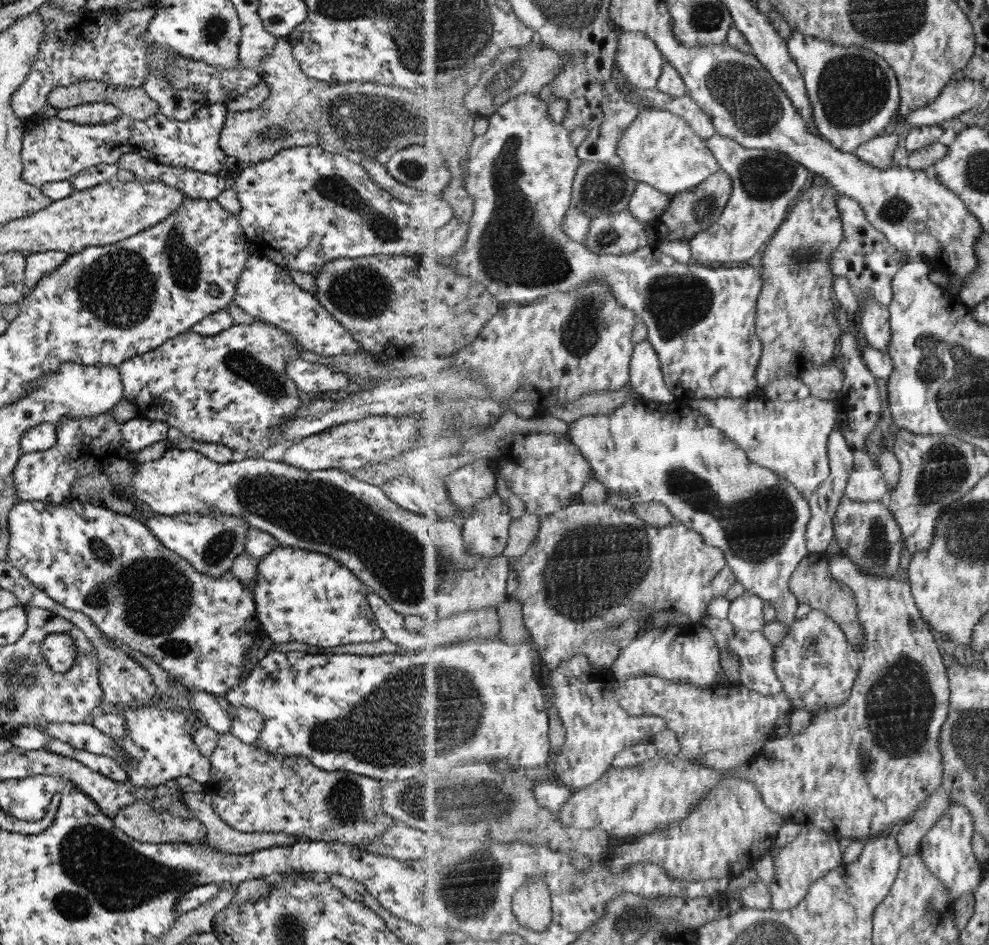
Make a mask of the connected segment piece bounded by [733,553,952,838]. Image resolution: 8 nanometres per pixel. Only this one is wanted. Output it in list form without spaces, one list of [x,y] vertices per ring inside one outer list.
[[[840,553],[830,556],[829,570],[832,572],[833,578],[848,584],[855,591],[858,615],[866,634],[863,654],[861,654],[862,662],[851,696],[843,706],[813,716],[808,727],[802,731],[798,733],[789,731],[784,737],[777,737],[775,742],[770,742],[762,747],[753,758],[737,765],[733,771],[738,778],[748,778],[748,781],[752,782],[757,790],[760,790],[765,804],[771,810],[775,810],[777,814],[783,815],[787,821],[804,826],[805,822],[811,822],[811,820],[831,818],[831,820],[835,820],[834,825],[840,838],[850,838],[851,836],[861,836],[861,838],[870,836],[872,838],[874,835],[881,834],[881,830],[895,826],[896,822],[907,820],[907,818],[910,820],[917,811],[923,810],[923,804],[926,804],[926,800],[928,798],[931,800],[932,795],[942,787],[945,763],[940,745],[940,735],[951,711],[951,678],[949,677],[949,668],[945,668],[945,664],[943,664],[943,656],[941,656],[939,646],[935,642],[935,634],[929,630],[930,624],[923,618],[916,598],[913,596],[912,586],[907,580],[865,574],[865,572],[861,572],[861,568],[857,564],[853,564],[849,560],[848,556]]]

